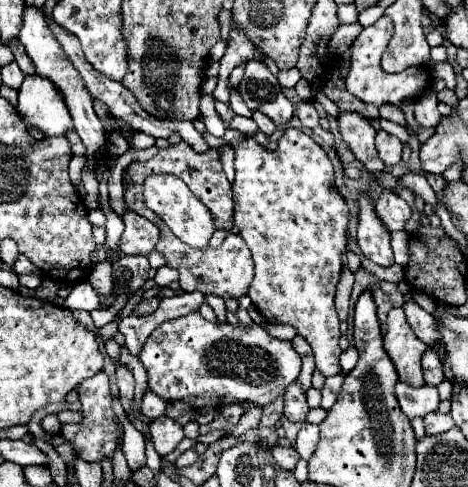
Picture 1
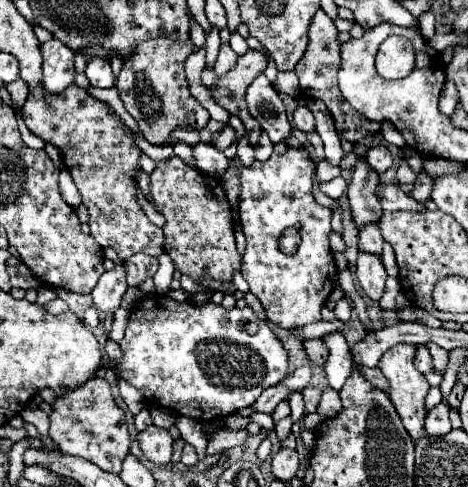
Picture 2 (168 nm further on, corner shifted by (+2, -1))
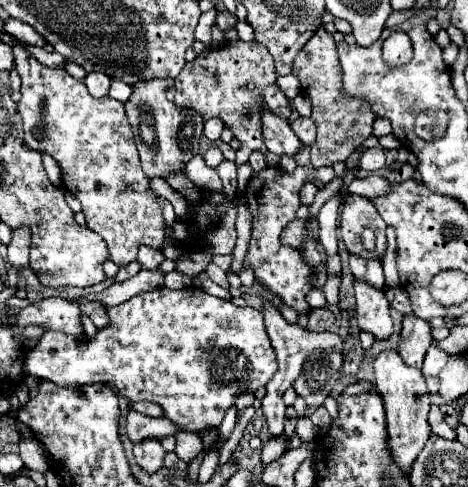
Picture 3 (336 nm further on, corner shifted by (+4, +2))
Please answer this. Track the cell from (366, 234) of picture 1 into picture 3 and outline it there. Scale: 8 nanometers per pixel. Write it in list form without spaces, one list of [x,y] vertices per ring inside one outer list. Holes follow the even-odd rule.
[[[354,283],[356,289],[356,321],[358,329],[372,333],[374,339],[384,341],[392,335],[392,317],[390,317],[390,303],[384,297],[384,291],[374,289],[368,283]]]

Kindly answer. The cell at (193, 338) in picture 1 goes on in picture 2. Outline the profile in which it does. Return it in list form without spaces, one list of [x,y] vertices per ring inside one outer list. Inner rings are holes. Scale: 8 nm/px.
[[[154,294],[138,302],[132,310],[126,336],[120,342],[124,360],[114,368],[118,374],[138,388],[150,404],[172,410],[174,414],[190,416],[200,422],[222,420],[250,404],[270,386],[276,386],[288,376],[288,352],[276,334],[260,322],[250,308],[224,310],[212,302],[202,308],[192,302],[174,302],[168,296]]]

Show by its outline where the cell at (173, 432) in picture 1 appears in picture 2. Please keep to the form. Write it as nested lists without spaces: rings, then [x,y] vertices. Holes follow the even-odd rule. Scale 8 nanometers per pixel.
[[[148,426],[138,434],[138,442],[146,458],[154,464],[168,464],[172,460],[172,436],[168,430],[158,428],[158,426]]]

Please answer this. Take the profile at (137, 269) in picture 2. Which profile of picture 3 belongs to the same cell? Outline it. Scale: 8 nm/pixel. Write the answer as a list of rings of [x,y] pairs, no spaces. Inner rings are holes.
[[[142,245],[138,251],[138,263],[142,269],[156,269],[164,261],[164,255],[160,249],[152,249],[148,245]]]

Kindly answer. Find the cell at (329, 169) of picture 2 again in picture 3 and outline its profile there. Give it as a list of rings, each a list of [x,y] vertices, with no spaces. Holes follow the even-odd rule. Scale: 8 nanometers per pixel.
[[[320,27],[308,41],[308,45],[304,45],[304,49],[296,55],[292,73],[300,79],[302,91],[310,97],[314,107],[312,119],[318,127],[318,135],[316,141],[310,145],[312,167],[324,167],[334,165],[338,161],[346,161],[372,135],[372,123],[376,121],[376,115],[372,113],[368,101],[360,101],[358,97],[352,99],[344,93],[336,41],[330,33],[324,31],[324,27]]]

